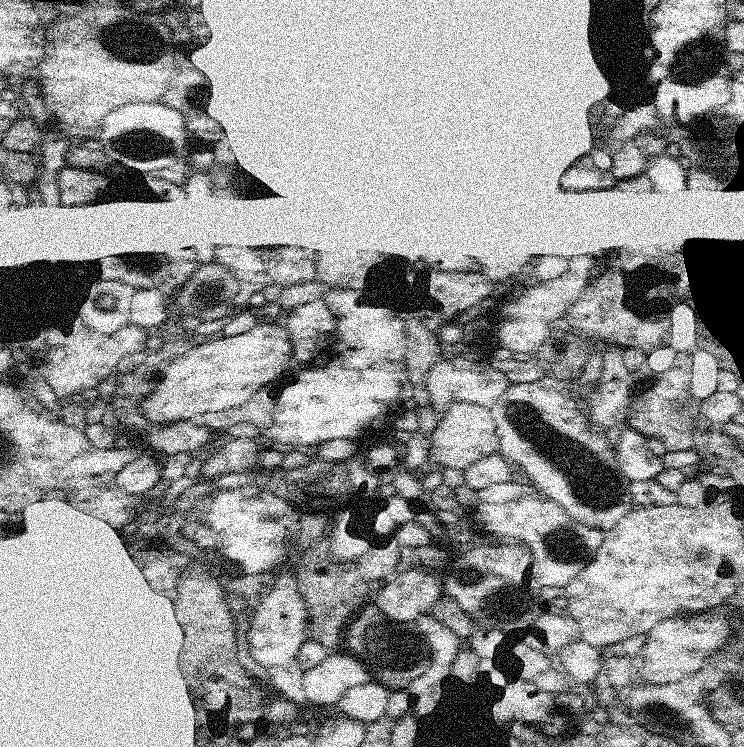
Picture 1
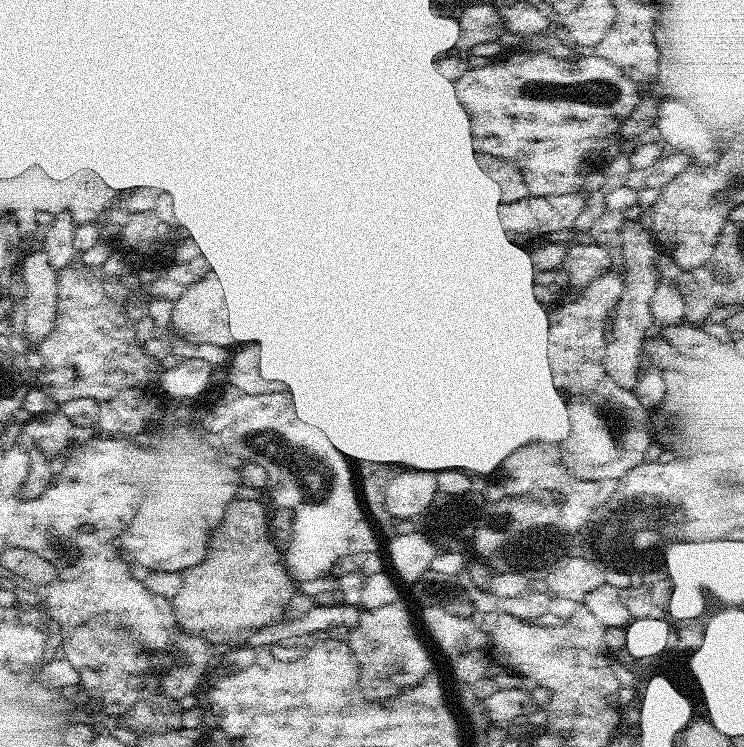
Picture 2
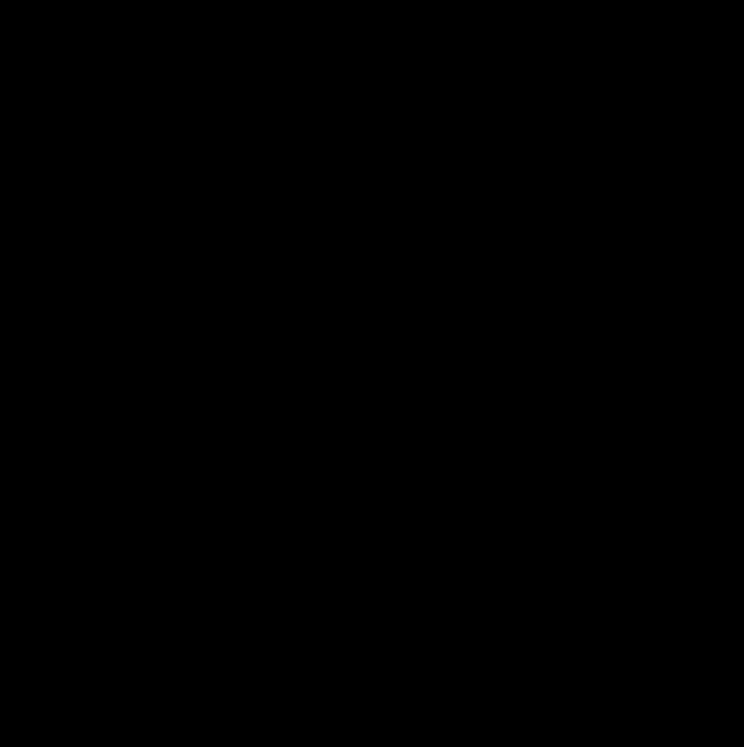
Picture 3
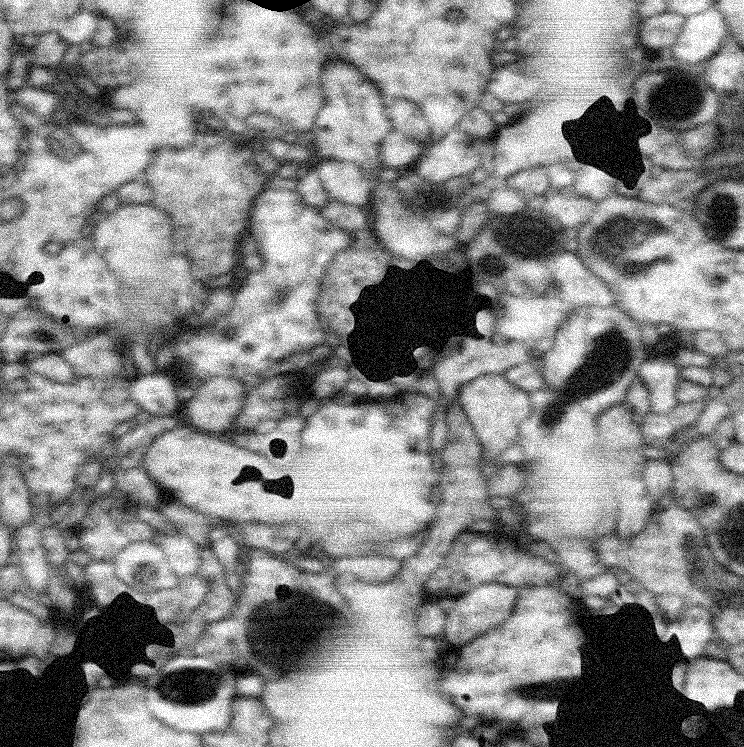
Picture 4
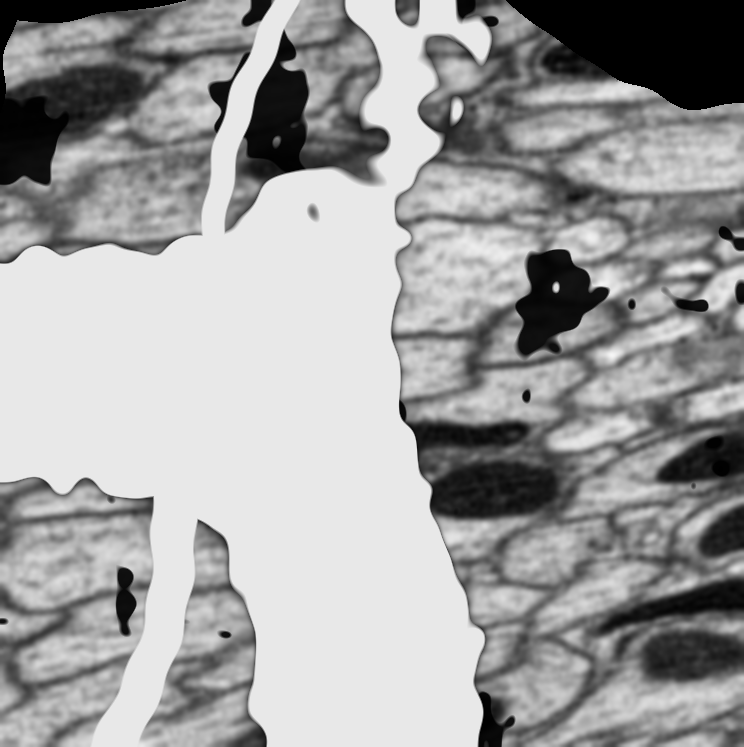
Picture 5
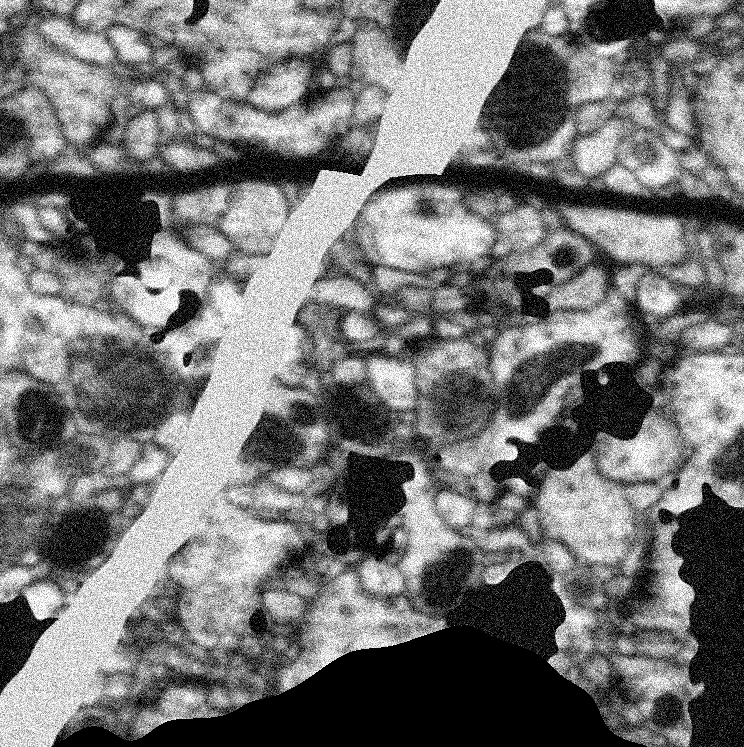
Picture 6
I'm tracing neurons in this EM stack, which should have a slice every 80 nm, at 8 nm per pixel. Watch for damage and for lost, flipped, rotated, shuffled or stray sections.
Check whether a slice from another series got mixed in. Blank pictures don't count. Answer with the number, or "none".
5

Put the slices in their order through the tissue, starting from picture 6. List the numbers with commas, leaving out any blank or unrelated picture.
6, 2, 4, 1

